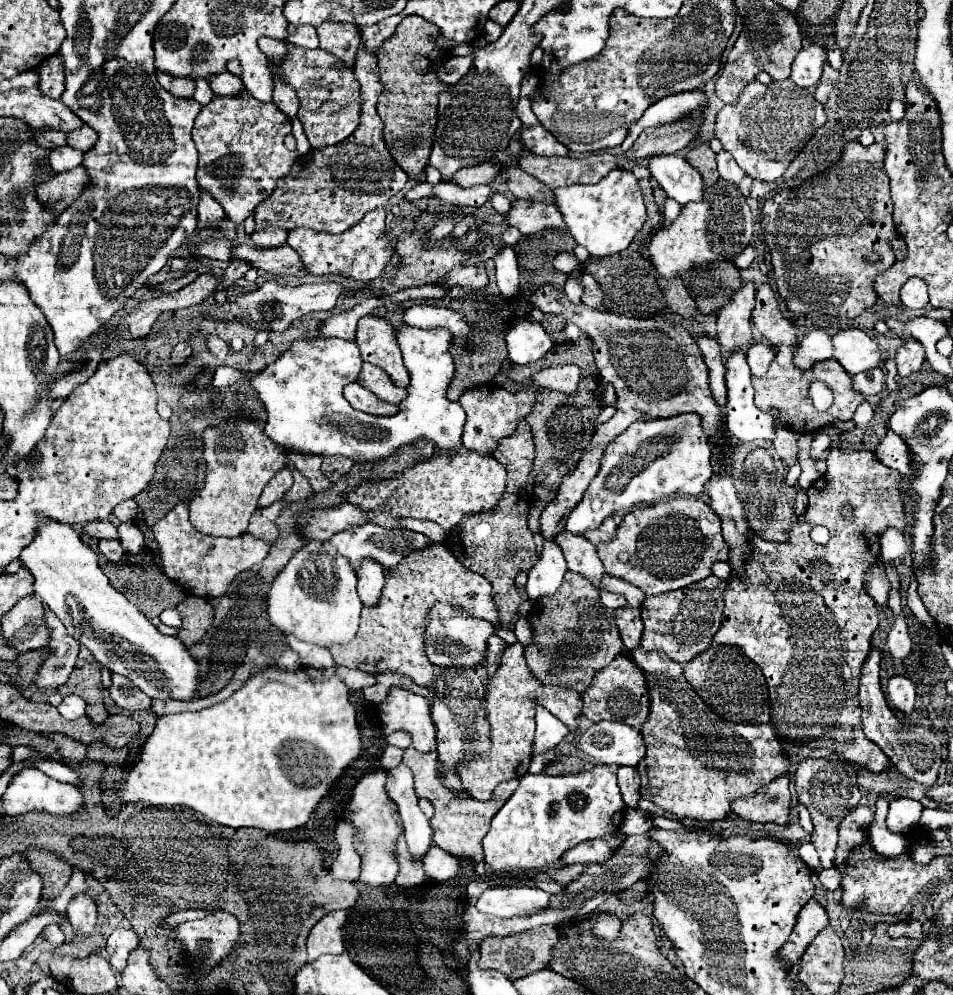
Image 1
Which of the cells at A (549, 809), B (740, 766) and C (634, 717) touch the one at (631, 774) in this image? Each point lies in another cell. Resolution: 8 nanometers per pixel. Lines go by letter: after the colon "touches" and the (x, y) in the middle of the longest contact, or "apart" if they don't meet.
A: touches (620, 791)
B: touches (639, 782)
C: apart

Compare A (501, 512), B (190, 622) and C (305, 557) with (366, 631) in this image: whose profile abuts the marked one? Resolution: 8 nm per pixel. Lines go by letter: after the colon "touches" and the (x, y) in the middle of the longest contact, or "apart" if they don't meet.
A: touches (484, 578)
B: apart
C: touches (354, 635)

